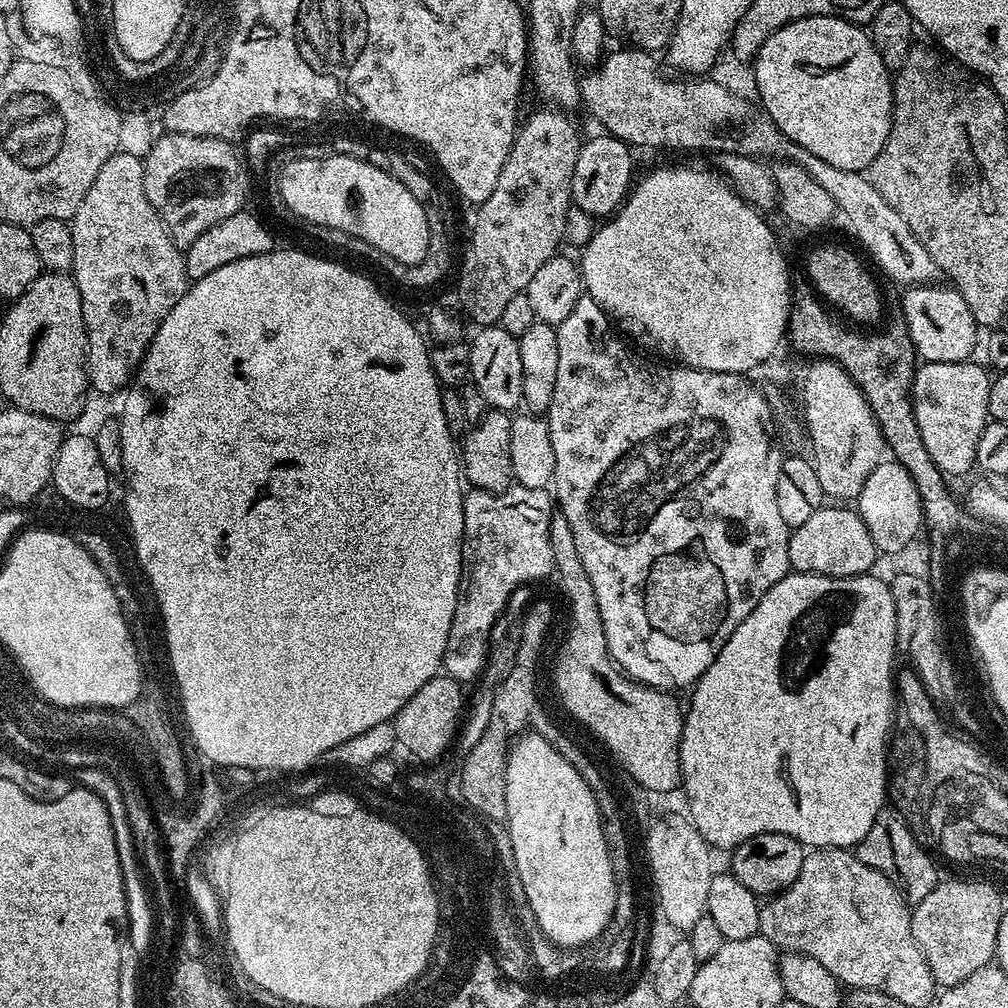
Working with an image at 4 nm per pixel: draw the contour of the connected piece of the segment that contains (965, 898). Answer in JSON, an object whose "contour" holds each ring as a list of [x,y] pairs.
{"contour":[[[941,879],[926,898],[915,901],[912,933],[920,952],[930,966],[937,985],[951,986],[970,978],[974,970],[993,963],[998,942],[998,922],[1006,910],[1000,892],[984,880]]]}

